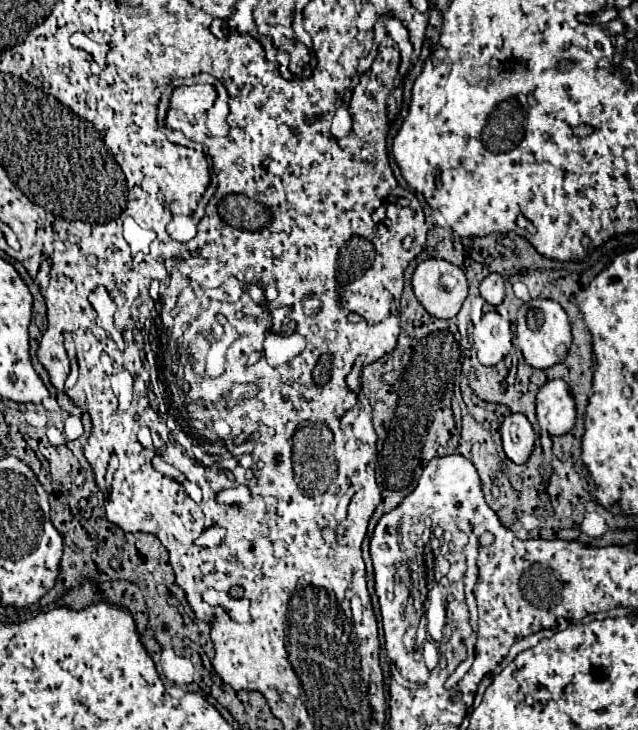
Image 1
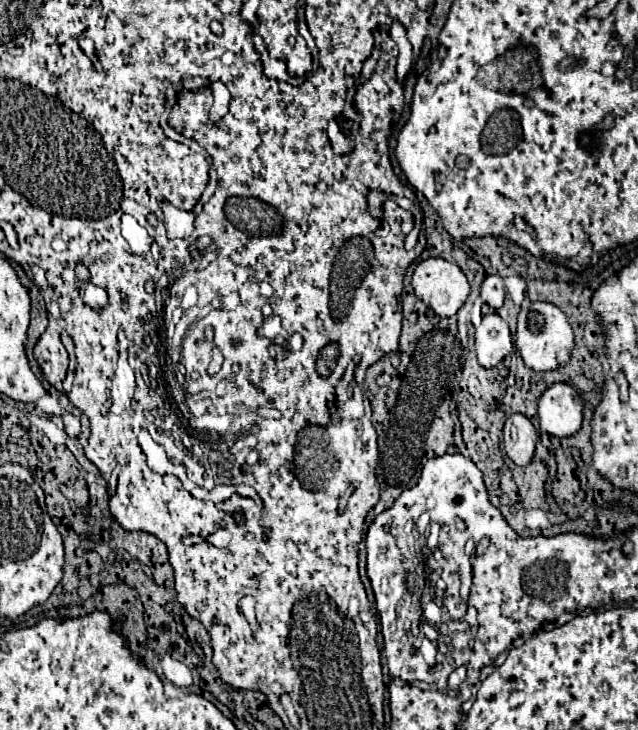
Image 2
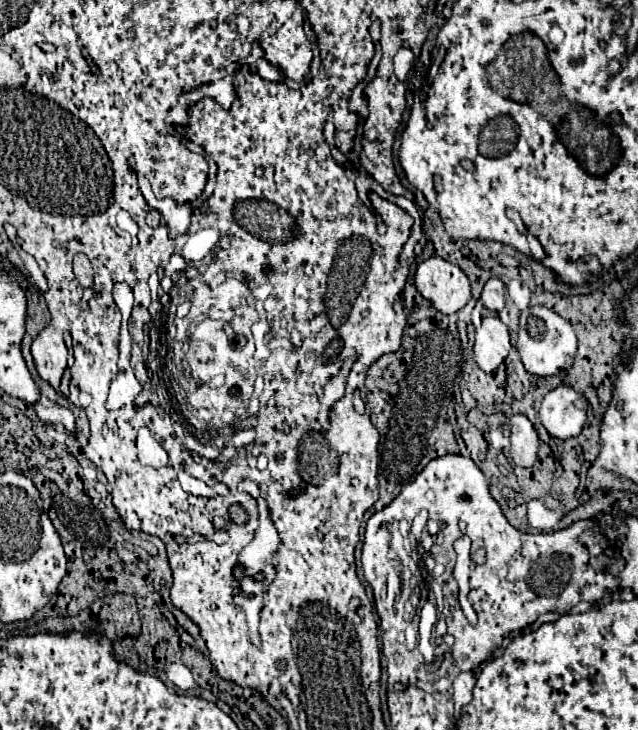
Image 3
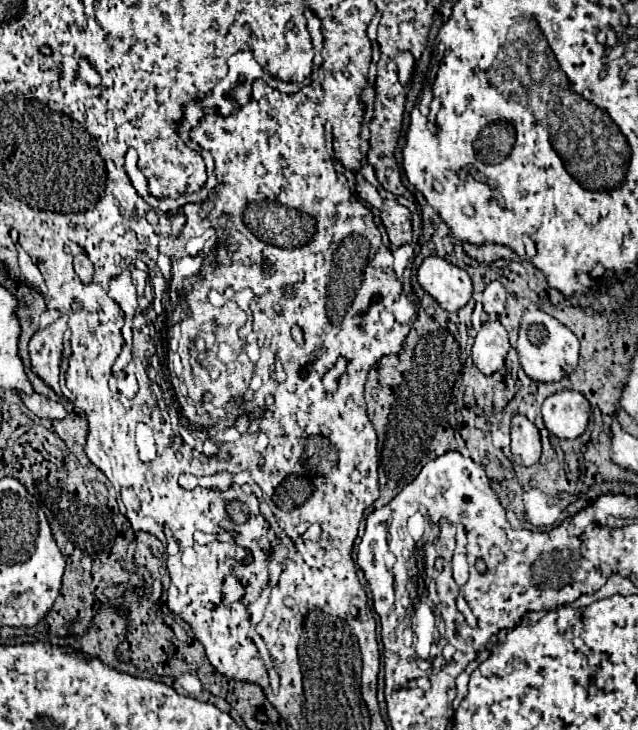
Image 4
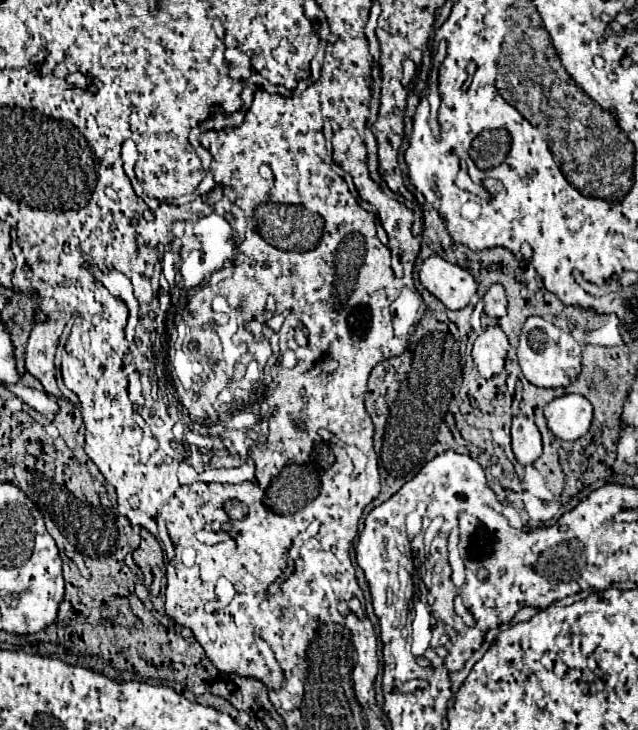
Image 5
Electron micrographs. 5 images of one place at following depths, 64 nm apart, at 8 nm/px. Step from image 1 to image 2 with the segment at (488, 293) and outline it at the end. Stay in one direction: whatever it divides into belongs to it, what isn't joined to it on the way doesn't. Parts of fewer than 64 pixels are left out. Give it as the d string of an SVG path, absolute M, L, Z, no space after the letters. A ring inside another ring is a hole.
M496 274L486 276L486 280L482 282L482 288L480 288L480 296L488 306L500 308L504 302L504 296L506 296L506 286L504 286L502 278Z

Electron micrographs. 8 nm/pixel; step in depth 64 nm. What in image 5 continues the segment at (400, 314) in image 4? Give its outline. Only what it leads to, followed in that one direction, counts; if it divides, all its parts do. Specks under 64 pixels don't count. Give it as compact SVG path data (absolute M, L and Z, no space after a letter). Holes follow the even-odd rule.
M404 287L400 296L390 305L396 336L402 338L409 335L411 327L417 322L419 307L419 294Z

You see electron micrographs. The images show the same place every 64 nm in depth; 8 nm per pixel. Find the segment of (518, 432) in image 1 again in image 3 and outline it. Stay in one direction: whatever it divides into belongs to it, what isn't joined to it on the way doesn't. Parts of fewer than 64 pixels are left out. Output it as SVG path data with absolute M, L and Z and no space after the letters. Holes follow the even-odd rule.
M516 414L510 420L512 424L512 446L510 446L510 458L516 466L532 466L536 462L538 452L538 434L532 426L532 422L524 414Z

